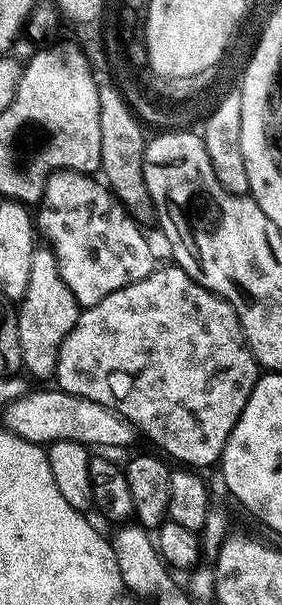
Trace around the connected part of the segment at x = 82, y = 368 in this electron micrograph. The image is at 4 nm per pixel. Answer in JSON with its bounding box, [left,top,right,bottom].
[54,264,261,468]

